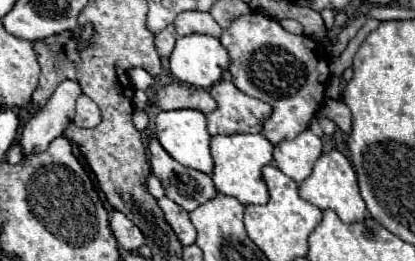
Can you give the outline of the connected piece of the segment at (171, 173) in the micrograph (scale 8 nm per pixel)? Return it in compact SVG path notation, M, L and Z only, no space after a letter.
M155 138L149 140L149 150L153 174L161 180L167 198L173 198L183 210L193 212L199 204L205 204L215 196L217 190L211 176L175 162Z

